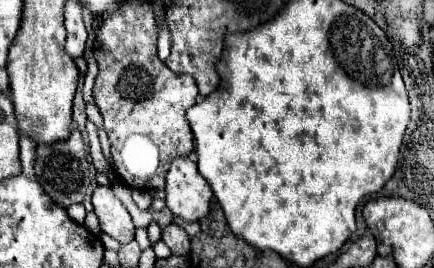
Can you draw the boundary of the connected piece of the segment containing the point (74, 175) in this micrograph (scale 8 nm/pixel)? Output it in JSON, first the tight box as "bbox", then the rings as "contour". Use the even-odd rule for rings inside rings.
{"bbox":[34,124,90,208],"contour":[[[74,124],[74,134],[70,136],[70,140],[64,140],[62,144],[54,144],[54,146],[46,146],[46,148],[36,150],[34,170],[40,172],[40,176],[42,176],[44,192],[58,206],[68,208],[70,204],[84,200],[86,188],[90,184],[90,174],[88,174],[88,160],[86,160],[86,154],[84,154],[84,142],[82,142],[80,132],[76,130],[76,124]],[[50,160],[58,160],[58,176],[56,176],[56,162],[50,162]]]}

